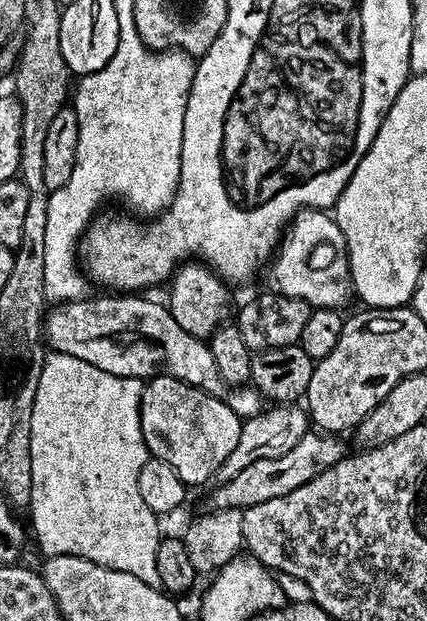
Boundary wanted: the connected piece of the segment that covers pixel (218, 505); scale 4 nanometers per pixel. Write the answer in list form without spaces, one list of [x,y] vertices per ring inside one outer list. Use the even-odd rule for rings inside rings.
[[[309,432],[290,448],[290,452],[282,452],[282,456],[270,456],[262,460],[254,460],[247,468],[242,468],[238,476],[228,482],[220,482],[211,487],[212,495],[206,504],[208,510],[245,510],[254,504],[266,504],[266,500],[275,500],[278,496],[286,496],[286,492],[294,492],[294,488],[302,488],[314,476],[326,472],[334,464],[338,464],[346,456],[343,437],[327,432]]]

